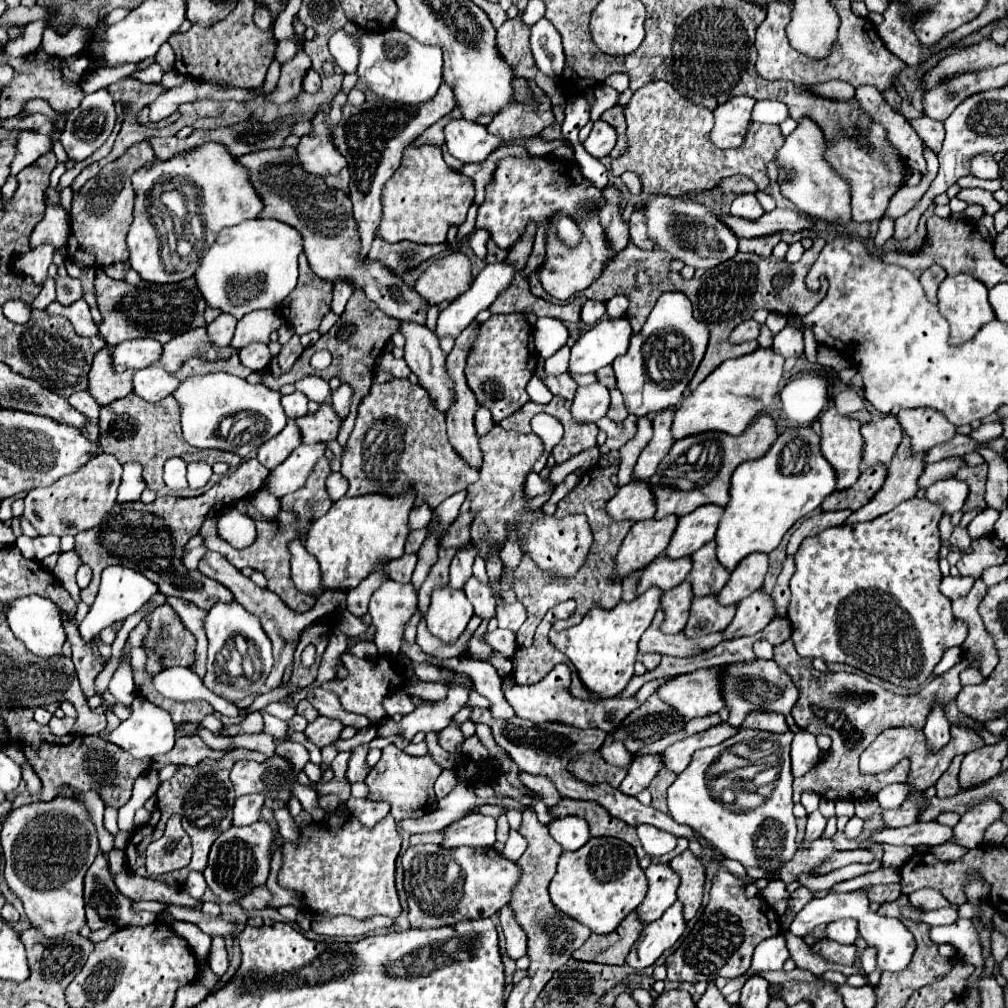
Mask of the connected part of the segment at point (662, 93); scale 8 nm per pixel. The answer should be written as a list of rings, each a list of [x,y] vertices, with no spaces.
[[[653,81],[637,89],[625,109],[625,117],[627,149],[621,157],[611,159],[610,173],[615,177],[627,171],[639,175],[643,193],[661,191],[669,195],[689,195],[713,189],[719,179],[733,175],[745,175],[765,191],[769,187],[767,163],[775,159],[785,139],[779,125],[751,122],[739,149],[715,149],[709,141],[711,111],[689,103],[665,81]]]

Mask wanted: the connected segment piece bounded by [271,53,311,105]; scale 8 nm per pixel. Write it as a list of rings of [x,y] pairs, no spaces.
[[[297,53],[291,61],[283,63],[283,71],[271,95],[271,101],[281,105],[281,103],[287,103],[293,95],[299,95],[303,91],[301,85],[309,69],[311,69],[311,59],[305,53]]]

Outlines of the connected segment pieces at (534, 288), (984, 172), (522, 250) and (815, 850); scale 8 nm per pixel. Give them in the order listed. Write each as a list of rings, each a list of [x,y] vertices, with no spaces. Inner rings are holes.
[[[539,267],[537,271],[534,271],[530,278],[529,278],[529,284],[531,285],[531,292],[537,296],[545,299],[546,301],[549,301],[551,303],[560,304],[560,300],[552,297],[550,294],[548,294],[542,287],[539,278],[539,273],[542,267]]]
[[[989,153],[977,155],[977,157],[971,161],[971,175],[981,177],[981,179],[997,179],[997,177],[999,177],[997,161],[995,161]]]
[[[529,223],[527,231],[519,237],[519,241],[510,249],[506,261],[513,263],[517,271],[525,268],[527,264],[528,257],[533,249],[535,233],[537,233],[537,225]]]
[[[815,839],[809,847],[801,847],[801,843],[797,847],[799,847],[797,855],[779,873],[779,879],[785,881],[785,883],[797,881],[797,877],[801,873],[811,875],[829,857],[833,857],[835,853],[839,853],[839,849],[835,847],[835,841],[833,839]]]

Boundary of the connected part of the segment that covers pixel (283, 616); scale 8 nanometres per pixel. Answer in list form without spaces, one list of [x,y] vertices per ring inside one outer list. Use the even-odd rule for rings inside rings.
[[[207,551],[207,553],[203,555],[203,559],[199,561],[199,571],[201,571],[203,575],[207,575],[207,577],[219,581],[219,583],[223,583],[223,585],[233,593],[233,597],[235,597],[235,601],[237,601],[239,605],[243,605],[249,613],[253,613],[253,615],[257,615],[257,617],[261,619],[263,631],[265,631],[267,637],[273,641],[273,657],[275,657],[275,665],[273,665],[269,677],[267,677],[267,683],[265,683],[269,689],[273,689],[273,687],[277,687],[277,685],[281,683],[285,669],[293,663],[293,655],[295,655],[295,649],[297,649],[297,645],[299,645],[299,635],[301,635],[301,631],[303,631],[309,623],[317,621],[319,617],[327,615],[327,613],[335,613],[335,611],[345,609],[345,595],[347,595],[347,593],[345,593],[345,591],[327,591],[327,593],[323,593],[323,595],[317,599],[317,603],[315,603],[315,607],[311,607],[311,611],[305,611],[305,613],[287,611],[287,607],[283,607],[283,601],[281,601],[273,591],[259,589],[249,577],[245,577],[245,575],[243,575],[237,567],[233,567],[221,553],[215,553],[215,551]]]

